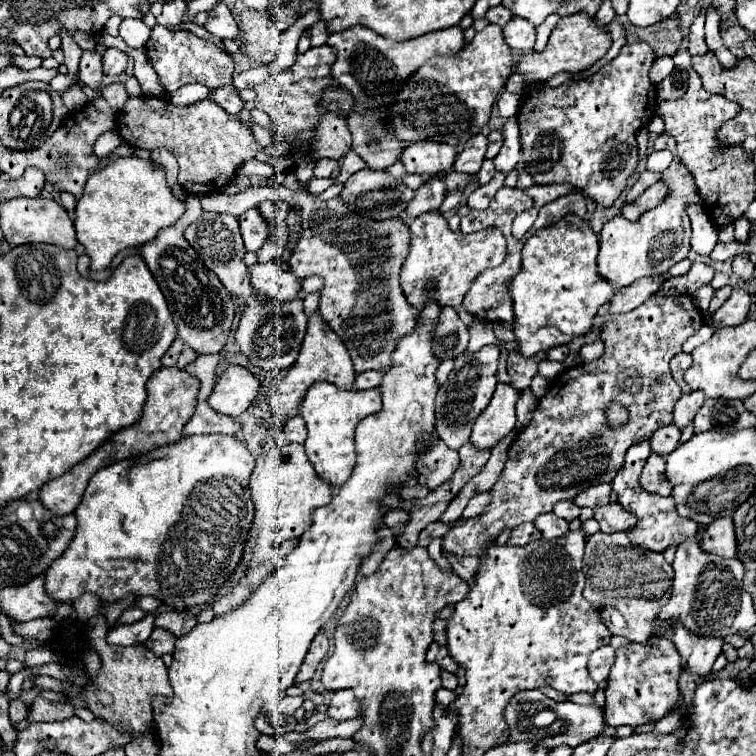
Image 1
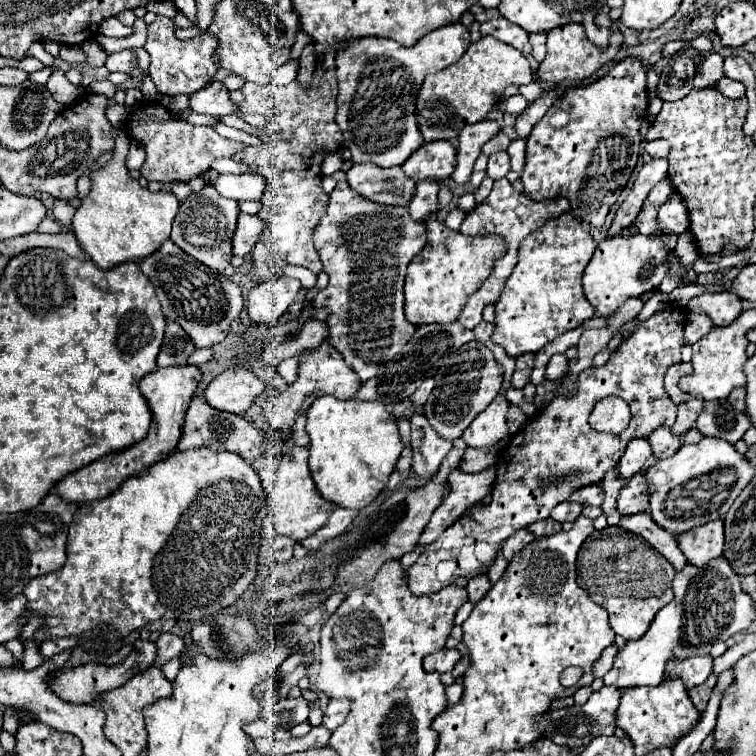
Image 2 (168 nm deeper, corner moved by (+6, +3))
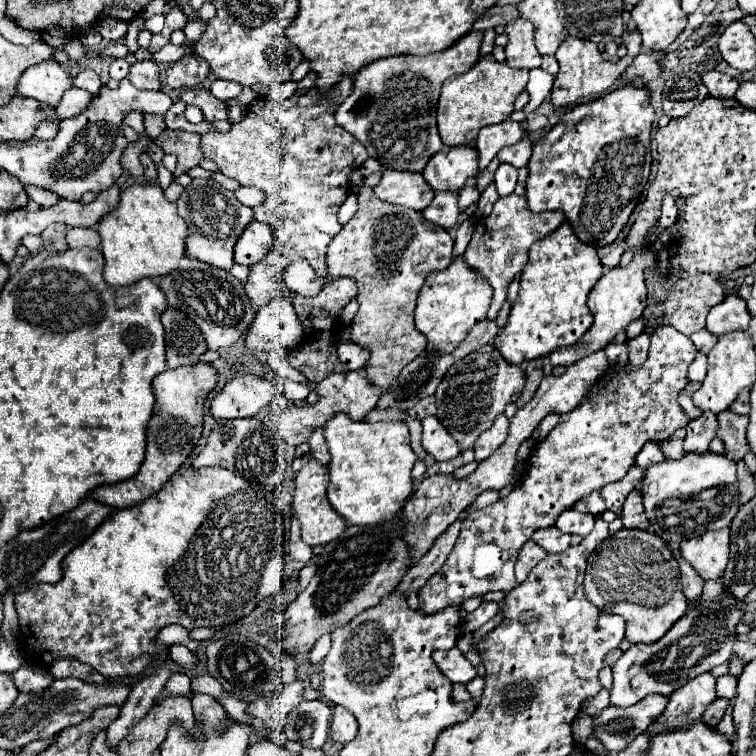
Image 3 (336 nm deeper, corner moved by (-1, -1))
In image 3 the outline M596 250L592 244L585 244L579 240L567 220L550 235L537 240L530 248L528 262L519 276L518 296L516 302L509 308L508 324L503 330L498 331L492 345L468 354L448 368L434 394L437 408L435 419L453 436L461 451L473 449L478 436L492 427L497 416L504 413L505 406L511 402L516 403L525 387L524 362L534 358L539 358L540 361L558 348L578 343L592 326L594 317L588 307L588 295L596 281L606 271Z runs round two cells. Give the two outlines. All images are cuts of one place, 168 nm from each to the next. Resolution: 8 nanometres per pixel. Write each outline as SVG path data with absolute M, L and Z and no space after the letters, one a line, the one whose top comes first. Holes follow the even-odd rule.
M567 220L550 235L533 244L529 250L528 262L519 276L518 296L516 302L509 308L508 324L503 330L498 331L492 343L509 364L526 366L524 362L528 360L539 358L540 361L558 348L578 343L589 330L594 323L594 317L588 307L588 295L596 281L606 271L596 250L592 244L585 244L579 240Z
M492 345L468 354L448 368L434 394L435 419L453 436L461 451L473 449L478 436L492 427L497 416L504 413L505 406L516 403L525 387L525 371L524 366L509 364Z

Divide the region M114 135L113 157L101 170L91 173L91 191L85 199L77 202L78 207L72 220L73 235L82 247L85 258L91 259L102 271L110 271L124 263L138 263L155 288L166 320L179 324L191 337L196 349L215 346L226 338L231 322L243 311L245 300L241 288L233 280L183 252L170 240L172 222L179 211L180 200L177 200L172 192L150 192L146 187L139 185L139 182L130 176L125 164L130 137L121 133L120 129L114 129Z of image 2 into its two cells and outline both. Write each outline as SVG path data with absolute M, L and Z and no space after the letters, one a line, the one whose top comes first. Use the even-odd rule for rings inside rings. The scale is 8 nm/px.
M114 129L115 149L113 157L105 167L91 173L91 191L88 196L77 202L72 228L74 237L82 247L85 258L101 268L102 271L110 271L120 264L144 260L159 250L170 239L172 222L179 211L180 200L177 200L172 192L150 192L143 188L139 182L128 173L126 162L127 151L129 151L130 137L121 133L120 129Z
M170 239L154 255L140 260L138 265L153 284L166 320L179 324L191 337L196 349L215 346L225 339L231 322L243 311L245 300L238 284L201 264Z

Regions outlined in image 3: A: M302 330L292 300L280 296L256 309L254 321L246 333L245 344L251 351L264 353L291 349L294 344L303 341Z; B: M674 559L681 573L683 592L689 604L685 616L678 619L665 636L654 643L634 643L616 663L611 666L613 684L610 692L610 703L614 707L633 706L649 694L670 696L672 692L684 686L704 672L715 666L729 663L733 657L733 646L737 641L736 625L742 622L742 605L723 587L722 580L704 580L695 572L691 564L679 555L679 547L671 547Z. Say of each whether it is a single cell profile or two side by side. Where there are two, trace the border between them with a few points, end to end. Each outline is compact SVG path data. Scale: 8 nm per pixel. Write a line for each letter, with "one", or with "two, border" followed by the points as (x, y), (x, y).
A: one
B: two, border (704, 580), (699, 598), (694, 605), (689, 607)

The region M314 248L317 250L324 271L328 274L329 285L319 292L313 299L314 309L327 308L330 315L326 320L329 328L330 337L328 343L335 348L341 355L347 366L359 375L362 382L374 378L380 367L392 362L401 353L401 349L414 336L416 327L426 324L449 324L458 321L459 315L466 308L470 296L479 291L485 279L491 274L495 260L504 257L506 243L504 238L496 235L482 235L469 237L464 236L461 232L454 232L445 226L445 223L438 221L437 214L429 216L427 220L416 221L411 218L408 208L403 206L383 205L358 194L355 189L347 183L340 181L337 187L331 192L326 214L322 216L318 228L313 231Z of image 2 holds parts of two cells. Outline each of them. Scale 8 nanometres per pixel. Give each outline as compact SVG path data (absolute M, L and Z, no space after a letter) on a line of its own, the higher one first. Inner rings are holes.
M340 181L330 194L326 214L313 231L313 239L329 277L329 285L317 292L313 299L314 309L327 308L330 311L326 320L330 332L328 343L343 355L347 366L365 382L374 378L380 367L392 362L415 334L416 329L405 318L404 282L411 260L428 244L427 227L423 221L413 220L408 208L372 202L358 194L347 181Z
M437 214L423 221L427 227L428 244L413 257L404 282L404 313L414 326L449 324L458 321L470 296L479 291L491 274L495 260L504 257L506 243L496 235L469 237L454 232L438 221Z

